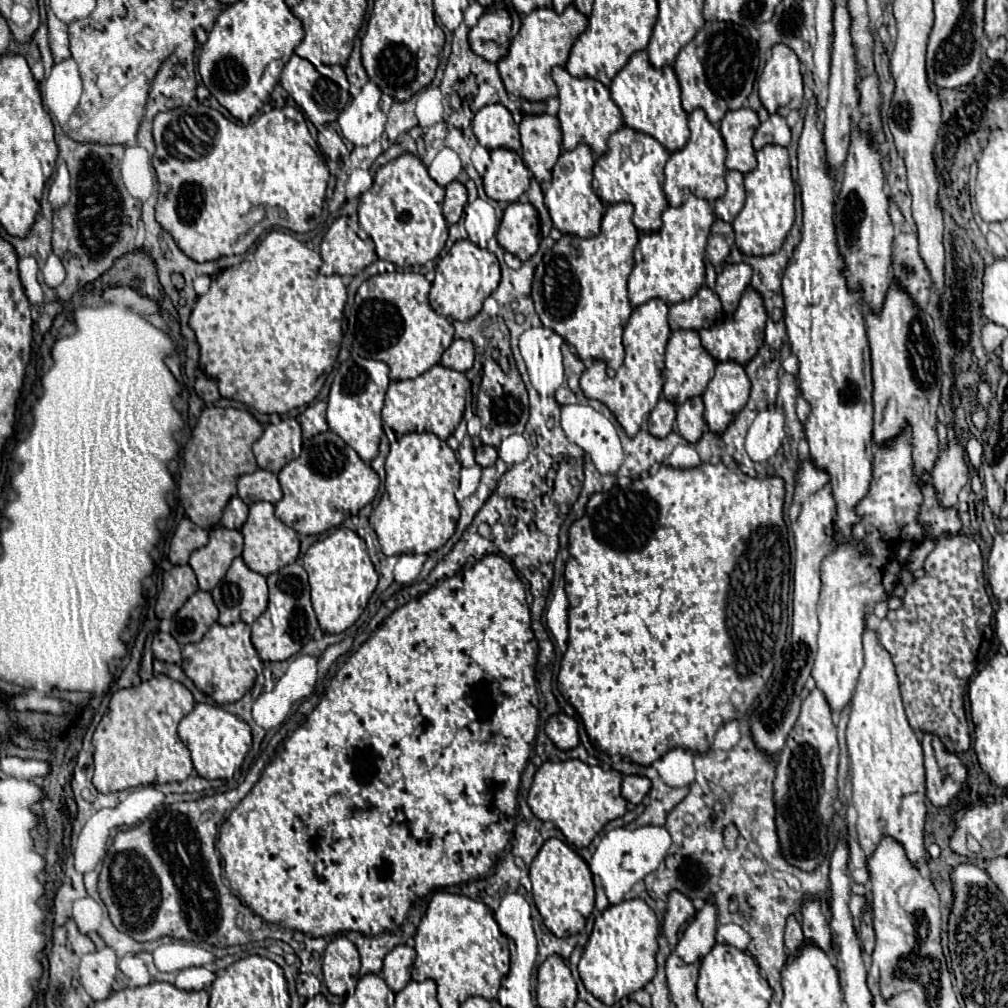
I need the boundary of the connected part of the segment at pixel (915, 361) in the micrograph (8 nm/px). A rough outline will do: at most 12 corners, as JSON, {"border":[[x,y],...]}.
{"border":[[898,289],[866,313],[874,443],[912,429],[920,481],[938,461],[934,321]]}

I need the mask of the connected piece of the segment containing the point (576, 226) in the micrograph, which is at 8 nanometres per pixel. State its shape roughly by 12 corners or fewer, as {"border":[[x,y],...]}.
{"border":[[562,151],[544,203],[562,233],[592,237],[604,203],[594,153]]}

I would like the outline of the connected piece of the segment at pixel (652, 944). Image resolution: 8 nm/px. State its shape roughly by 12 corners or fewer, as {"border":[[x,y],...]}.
{"border":[[606,907],[578,965],[608,1007],[656,973],[656,913]]}

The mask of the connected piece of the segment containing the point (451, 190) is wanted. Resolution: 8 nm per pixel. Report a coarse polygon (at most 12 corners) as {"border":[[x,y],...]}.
{"border":[[462,183],[446,185],[444,217],[458,223],[468,191]]}

